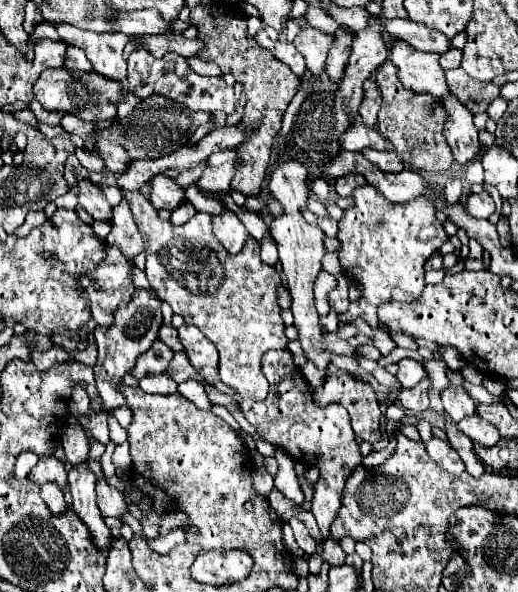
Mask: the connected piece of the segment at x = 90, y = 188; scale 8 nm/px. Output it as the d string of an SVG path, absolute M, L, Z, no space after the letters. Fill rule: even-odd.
M77 176L77 188L79 188L79 206L85 208L95 220L111 218L111 206L99 192L99 186L95 186L91 180L85 180Z

